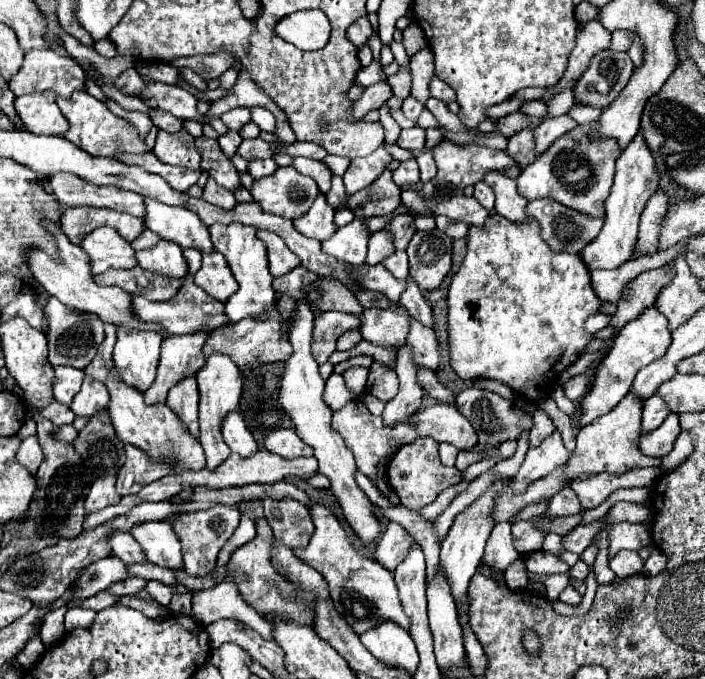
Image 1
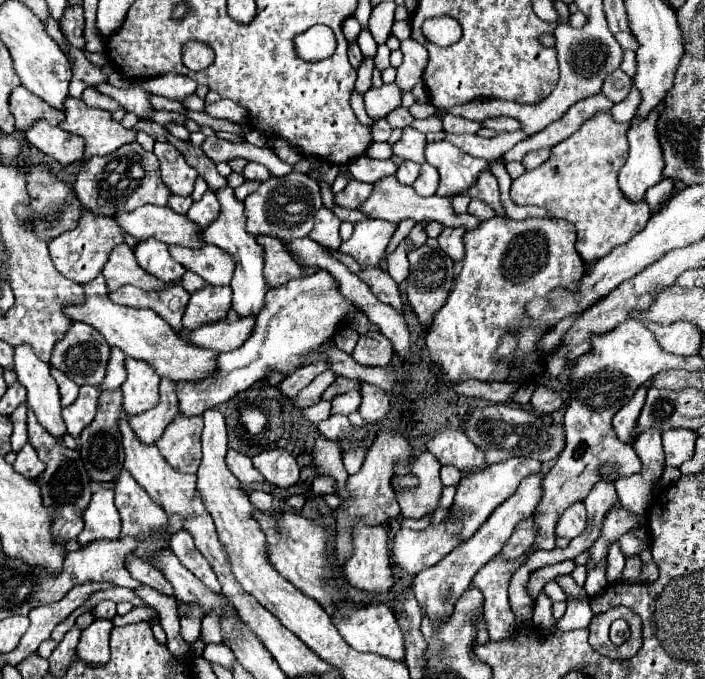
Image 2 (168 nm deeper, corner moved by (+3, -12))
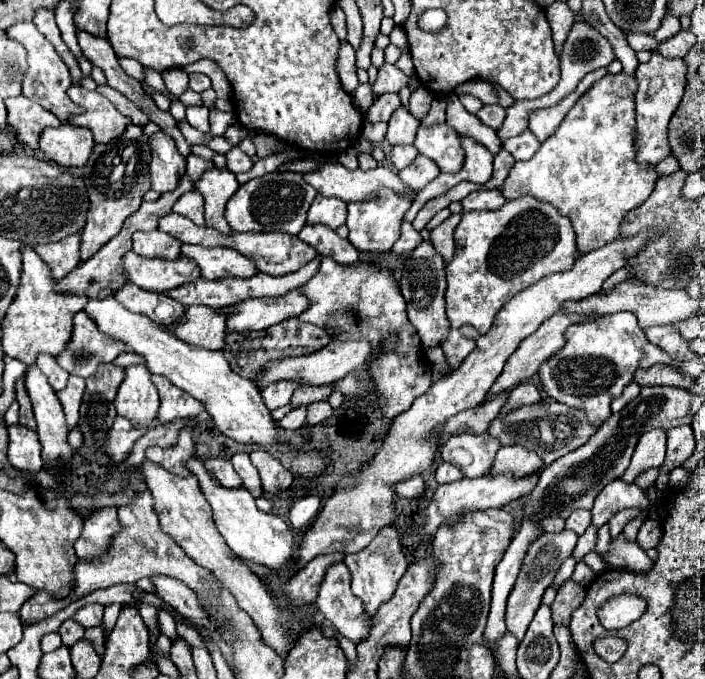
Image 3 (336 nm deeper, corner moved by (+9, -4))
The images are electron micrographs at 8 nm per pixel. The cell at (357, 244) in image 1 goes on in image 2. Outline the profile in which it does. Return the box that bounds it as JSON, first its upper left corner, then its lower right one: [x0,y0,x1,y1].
[339,218,397,266]

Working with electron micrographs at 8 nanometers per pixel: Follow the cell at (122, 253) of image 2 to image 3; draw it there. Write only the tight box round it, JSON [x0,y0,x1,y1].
[123,250,199,292]

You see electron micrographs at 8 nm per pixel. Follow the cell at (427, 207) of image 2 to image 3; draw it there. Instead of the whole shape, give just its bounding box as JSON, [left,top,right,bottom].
[303,162,411,202]

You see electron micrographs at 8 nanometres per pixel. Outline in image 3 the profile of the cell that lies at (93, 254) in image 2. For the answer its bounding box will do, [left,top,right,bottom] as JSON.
[35,232,81,280]

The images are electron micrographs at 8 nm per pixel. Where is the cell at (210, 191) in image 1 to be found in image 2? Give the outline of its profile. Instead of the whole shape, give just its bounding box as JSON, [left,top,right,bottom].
[187,190,219,228]

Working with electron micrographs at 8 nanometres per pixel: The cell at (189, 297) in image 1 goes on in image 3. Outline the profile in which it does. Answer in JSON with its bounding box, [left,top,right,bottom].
[225,290,305,334]

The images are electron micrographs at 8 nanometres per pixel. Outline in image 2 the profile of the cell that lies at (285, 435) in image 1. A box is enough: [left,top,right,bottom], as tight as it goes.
[253,450,299,488]

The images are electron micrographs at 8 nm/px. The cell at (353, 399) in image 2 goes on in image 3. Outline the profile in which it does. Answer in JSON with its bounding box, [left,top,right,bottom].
[307,400,333,424]

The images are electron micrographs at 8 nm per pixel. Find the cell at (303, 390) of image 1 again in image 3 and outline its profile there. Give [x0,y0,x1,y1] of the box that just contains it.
[343,526,407,616]

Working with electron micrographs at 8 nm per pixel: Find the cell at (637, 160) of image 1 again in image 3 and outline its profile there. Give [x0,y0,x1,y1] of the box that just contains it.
[635,54,685,166]

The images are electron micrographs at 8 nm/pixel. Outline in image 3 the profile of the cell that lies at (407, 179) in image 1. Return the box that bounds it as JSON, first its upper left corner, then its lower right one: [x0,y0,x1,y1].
[391,146,417,170]

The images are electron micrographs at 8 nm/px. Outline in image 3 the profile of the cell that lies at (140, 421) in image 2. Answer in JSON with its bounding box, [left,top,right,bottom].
[105,416,159,462]

